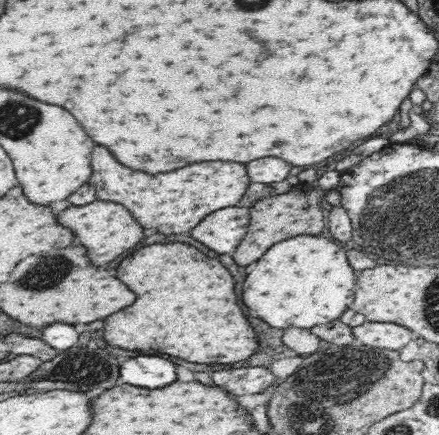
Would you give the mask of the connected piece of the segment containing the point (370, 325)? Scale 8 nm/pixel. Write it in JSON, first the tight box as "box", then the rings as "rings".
{"box":[353,322,415,352],"rings":[[[365,322],[353,328],[354,337],[361,345],[398,352],[415,340],[408,328],[392,322]]]}

